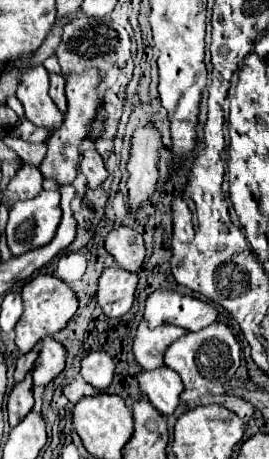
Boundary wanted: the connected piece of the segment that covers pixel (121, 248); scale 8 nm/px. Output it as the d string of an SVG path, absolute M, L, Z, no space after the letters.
M115 227L105 239L107 253L113 255L117 265L127 271L137 271L145 259L145 245L143 237L131 227Z

